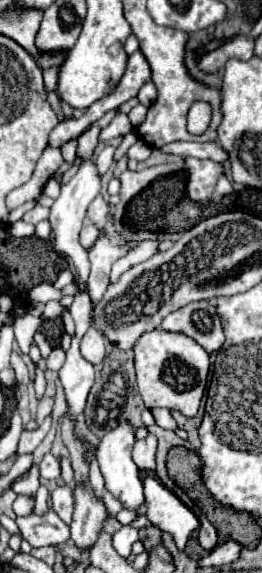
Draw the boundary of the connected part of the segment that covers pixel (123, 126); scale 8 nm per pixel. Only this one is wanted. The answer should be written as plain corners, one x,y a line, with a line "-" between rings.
118,113
118,115
112,119
112,123
110,123
106,129
100,131
100,141
108,141
108,139
114,139
114,137
118,137
118,135
126,135
130,129
132,129
132,123
130,123
128,115

